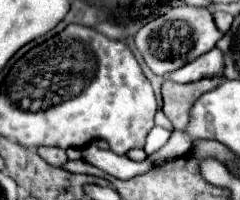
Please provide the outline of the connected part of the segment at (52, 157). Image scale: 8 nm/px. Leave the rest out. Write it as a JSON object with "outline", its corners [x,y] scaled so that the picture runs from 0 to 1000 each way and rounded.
{"outline":[[[158,730],[150,760],[158,760],[158,780],[175,780],[175,790],[183,790],[200,820],[217,820],[217,830],[258,830],[258,820],[283,800],[283,780],[275,780],[275,760],[267,760],[258,740]]]}

